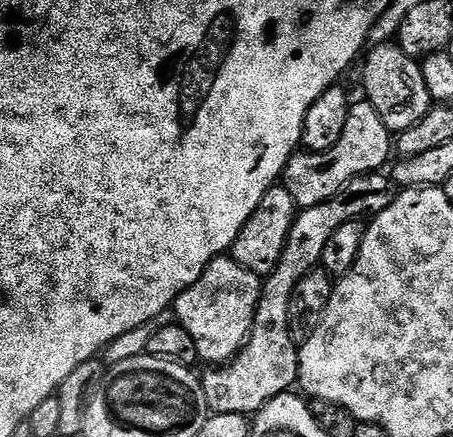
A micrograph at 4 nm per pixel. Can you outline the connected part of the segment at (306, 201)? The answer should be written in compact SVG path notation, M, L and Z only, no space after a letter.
M355 102L348 113L348 125L344 125L340 141L336 141L336 145L327 151L295 151L286 163L284 185L298 202L299 208L320 205L340 195L348 181L361 175L381 172L385 168L382 166L391 162L390 151L392 155L392 132L384 125L384 121L380 121L380 113L376 113L376 109L368 102Z

